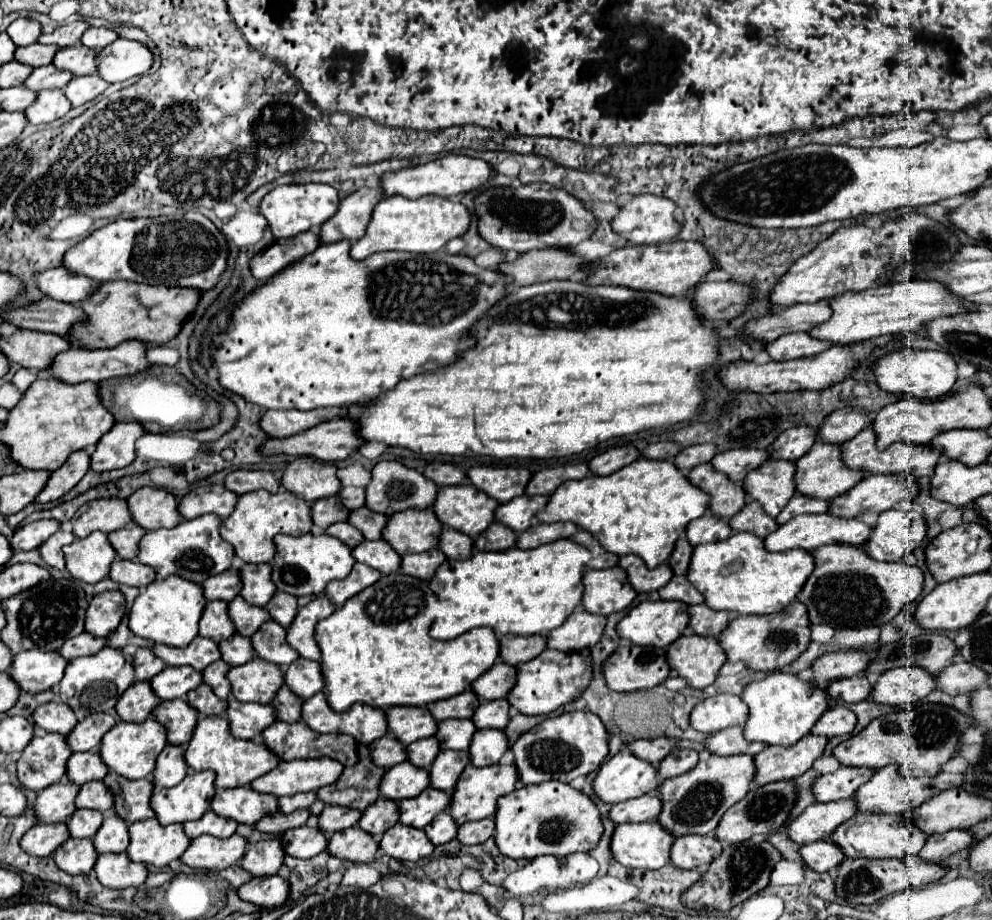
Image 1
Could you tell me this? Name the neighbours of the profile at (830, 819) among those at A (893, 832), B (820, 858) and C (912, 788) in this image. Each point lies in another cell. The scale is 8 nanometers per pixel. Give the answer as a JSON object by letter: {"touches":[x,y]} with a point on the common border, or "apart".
{"A":{"touches":[842,823]},"B":{"touches":[814,841]},"C":{"touches":[855,804]}}

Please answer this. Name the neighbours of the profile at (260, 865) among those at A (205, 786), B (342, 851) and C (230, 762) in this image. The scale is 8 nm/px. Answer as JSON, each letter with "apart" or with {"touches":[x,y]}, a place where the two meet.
{"A":"apart","B":"apart","C":"apart"}

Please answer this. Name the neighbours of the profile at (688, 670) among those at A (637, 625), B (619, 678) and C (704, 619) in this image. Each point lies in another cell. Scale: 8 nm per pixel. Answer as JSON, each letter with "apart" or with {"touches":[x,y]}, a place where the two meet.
{"A":{"touches":[675,640]},"B":{"touches":[668,661]},"C":{"touches":[705,637]}}

